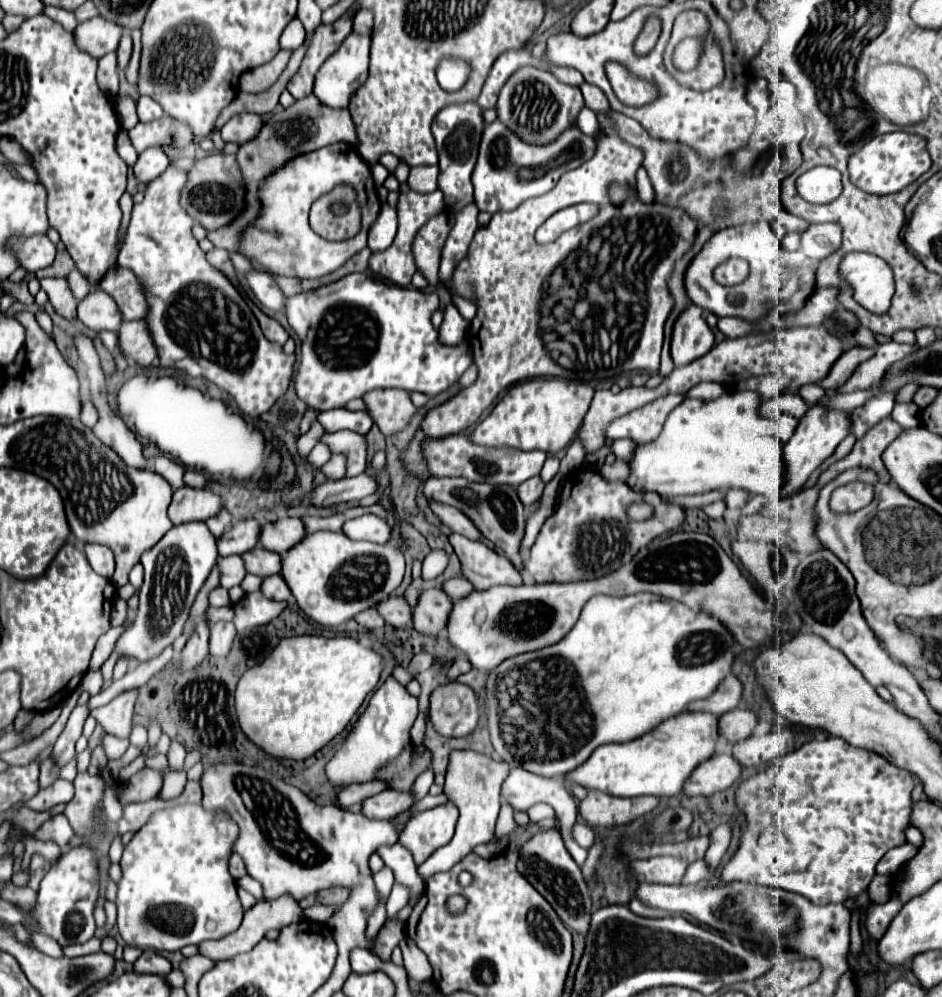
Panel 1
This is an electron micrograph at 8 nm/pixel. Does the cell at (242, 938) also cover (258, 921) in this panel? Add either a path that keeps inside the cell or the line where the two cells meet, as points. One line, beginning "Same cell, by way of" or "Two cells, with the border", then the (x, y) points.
Same cell, by way of (253, 932)

